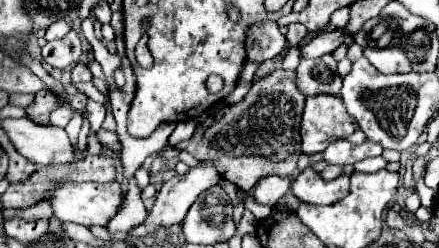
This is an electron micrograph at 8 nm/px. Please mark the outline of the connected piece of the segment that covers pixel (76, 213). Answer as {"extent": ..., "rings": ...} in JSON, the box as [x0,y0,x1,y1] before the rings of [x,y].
{"extent":[43,181,121,227],"rings":[[[65,181],[59,187],[55,187],[53,191],[49,191],[43,197],[43,203],[49,203],[53,207],[53,215],[59,221],[71,221],[71,223],[79,223],[85,227],[91,225],[101,225],[105,227],[107,221],[117,213],[117,209],[121,207],[121,189],[119,183],[71,183]]]}

